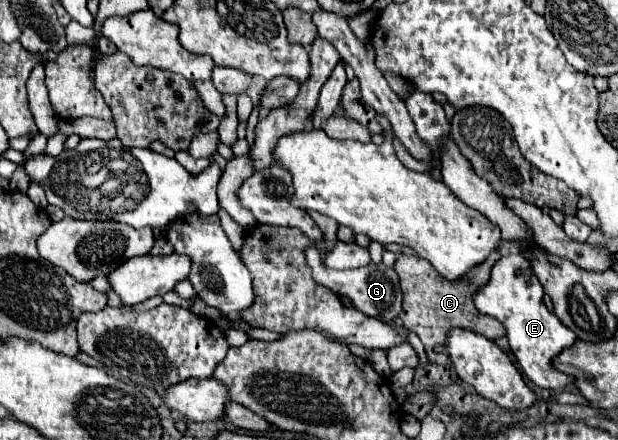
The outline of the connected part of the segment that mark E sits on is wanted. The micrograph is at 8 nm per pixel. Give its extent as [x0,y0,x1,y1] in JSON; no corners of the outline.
[474,241,578,390]

